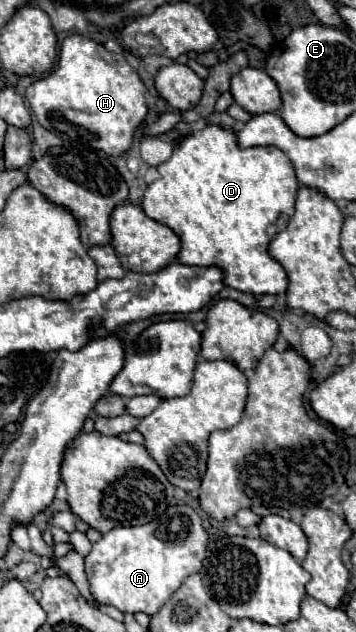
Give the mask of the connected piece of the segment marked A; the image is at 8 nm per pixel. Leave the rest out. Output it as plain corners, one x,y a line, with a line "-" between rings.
169,506
163,516
143,526
117,526
103,534
99,542
93,544
93,550
85,556
85,574
89,580
89,588
93,598
99,604
109,604
121,610
123,614
155,614
169,596
181,586
181,582
201,570
201,562
207,554
207,532
201,526
199,514
191,506

